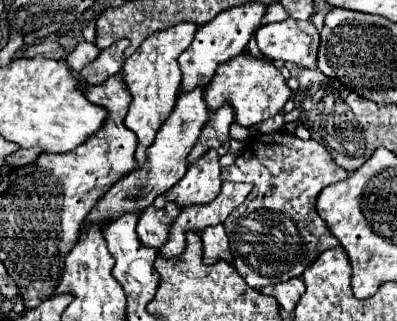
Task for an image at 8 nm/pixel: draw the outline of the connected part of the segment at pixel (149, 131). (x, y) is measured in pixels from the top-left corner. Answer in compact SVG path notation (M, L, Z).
M192 22L176 24L174 28L148 36L148 40L144 40L140 48L124 62L122 80L132 96L124 124L128 130L132 130L138 136L138 152L136 152L138 164L144 164L146 150L156 138L160 124L168 118L168 112L172 112L172 104L176 104L176 92L180 88L180 76L182 76L178 66L178 56L190 46L194 34L196 34L196 24Z

